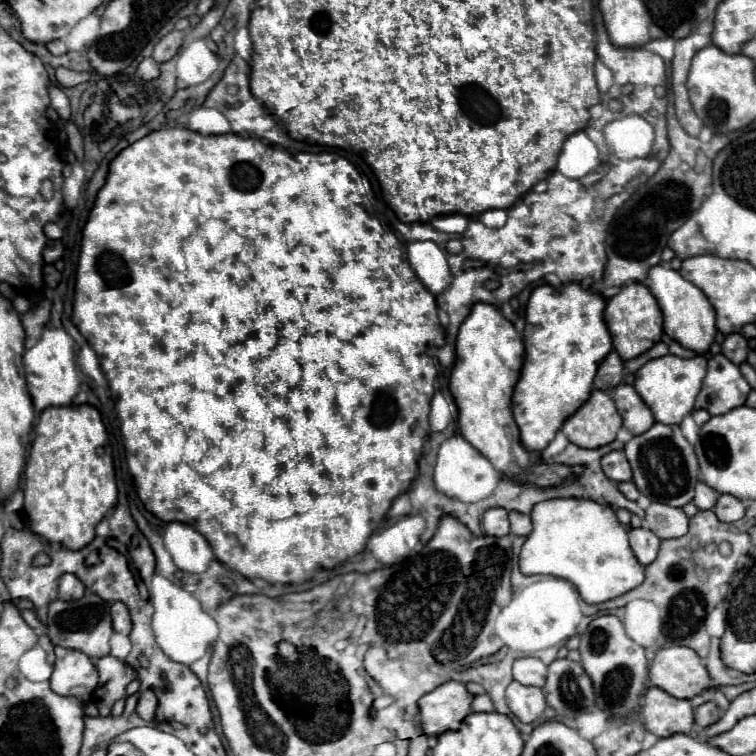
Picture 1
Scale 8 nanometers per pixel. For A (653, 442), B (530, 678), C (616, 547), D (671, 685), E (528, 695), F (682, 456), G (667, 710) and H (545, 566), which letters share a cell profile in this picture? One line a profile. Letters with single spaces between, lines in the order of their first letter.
A F
B
C H
D
E
G

